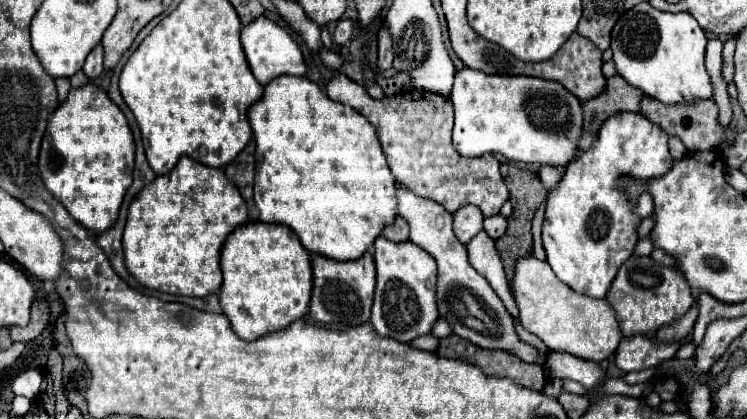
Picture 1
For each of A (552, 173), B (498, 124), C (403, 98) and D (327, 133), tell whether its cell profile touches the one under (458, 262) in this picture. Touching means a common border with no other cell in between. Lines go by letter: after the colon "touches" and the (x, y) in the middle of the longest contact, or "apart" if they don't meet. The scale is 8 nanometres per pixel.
A: apart
B: apart
C: touches (426, 198)
D: touches (397, 200)

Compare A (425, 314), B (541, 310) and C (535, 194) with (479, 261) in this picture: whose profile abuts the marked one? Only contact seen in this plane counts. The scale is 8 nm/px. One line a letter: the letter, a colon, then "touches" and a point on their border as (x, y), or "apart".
A: apart
B: touches (514, 301)
C: touches (501, 262)

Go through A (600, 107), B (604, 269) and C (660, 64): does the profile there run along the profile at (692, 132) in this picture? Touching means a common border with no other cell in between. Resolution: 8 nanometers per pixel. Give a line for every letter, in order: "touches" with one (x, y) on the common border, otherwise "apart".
A: touches (640, 104)
B: touches (655, 124)
C: touches (676, 103)

